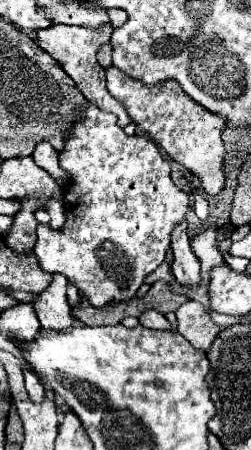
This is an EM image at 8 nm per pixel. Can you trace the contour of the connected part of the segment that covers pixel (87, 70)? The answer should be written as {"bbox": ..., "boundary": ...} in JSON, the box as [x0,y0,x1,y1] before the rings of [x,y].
{"bbox":[36,23,132,127],"boundary":[[[106,23],[104,27],[92,31],[84,31],[84,27],[72,27],[72,25],[50,25],[46,29],[40,29],[36,31],[36,39],[38,39],[38,45],[48,53],[52,55],[60,67],[74,79],[76,87],[82,91],[84,97],[88,97],[90,101],[94,101],[102,111],[106,113],[114,113],[118,117],[118,123],[120,127],[126,127],[132,119],[130,115],[126,113],[126,109],[108,93],[106,89],[106,79],[104,79],[104,69],[98,65],[96,61],[96,51],[104,45],[104,43],[110,43],[110,35],[112,35],[114,27],[112,23]]]}

